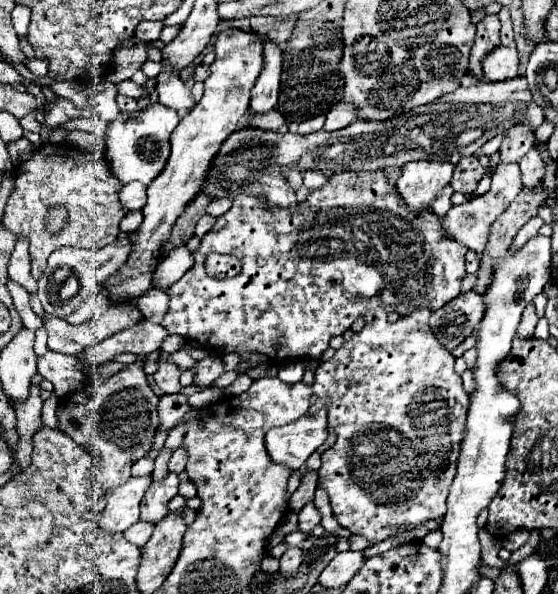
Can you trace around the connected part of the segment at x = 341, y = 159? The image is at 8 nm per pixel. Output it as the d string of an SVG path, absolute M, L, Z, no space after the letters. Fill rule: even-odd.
M518 76L506 82L480 82L470 88L460 86L458 90L444 94L426 106L418 106L418 110L400 114L386 122L356 120L354 124L336 132L286 132L276 144L260 144L260 128L238 128L226 138L226 142L222 142L220 152L214 156L206 182L202 184L202 192L210 194L210 198L230 200L238 194L254 194L264 196L266 202L274 202L274 196L290 196L288 180L280 172L282 168L294 168L300 172L320 170L330 176L338 170L386 170L392 166L402 166L410 160L444 160L458 164L502 130L510 130L510 126L516 124L528 124L532 130L536 130L542 122L542 108L534 104L526 78ZM394 130L396 136L392 138Z

